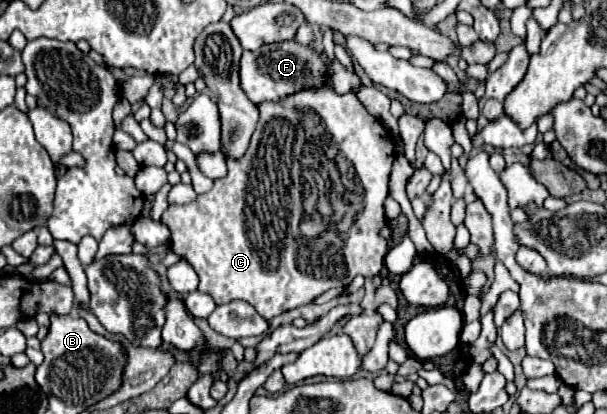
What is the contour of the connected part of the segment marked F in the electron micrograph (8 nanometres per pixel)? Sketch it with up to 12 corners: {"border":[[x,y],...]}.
{"border":[[295,40],[243,52],[255,104],[323,82],[329,60]]}

